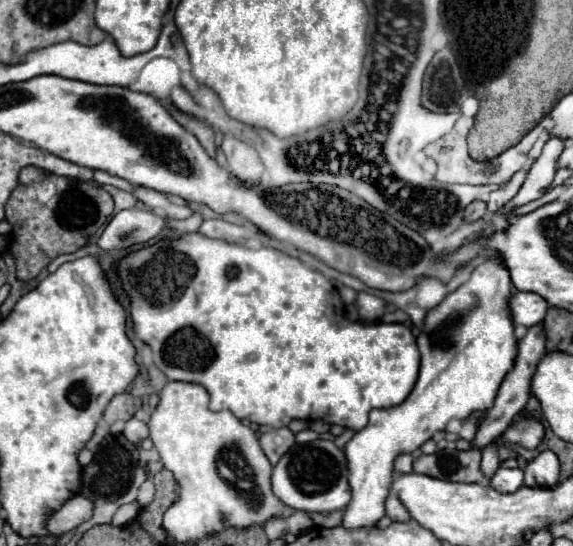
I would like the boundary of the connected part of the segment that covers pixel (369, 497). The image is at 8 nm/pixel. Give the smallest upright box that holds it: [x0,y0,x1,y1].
[343,251,517,528]

